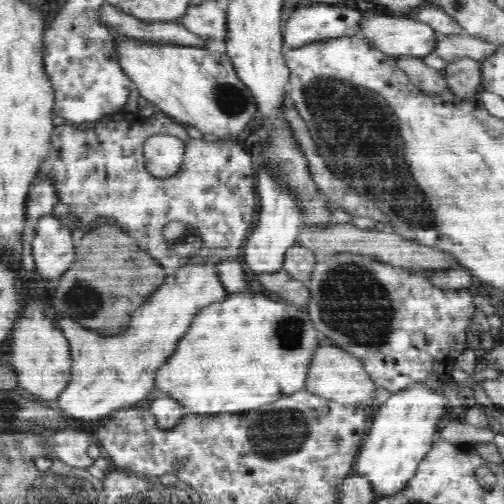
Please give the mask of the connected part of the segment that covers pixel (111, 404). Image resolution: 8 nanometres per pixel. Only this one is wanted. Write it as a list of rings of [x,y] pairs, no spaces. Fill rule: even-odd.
[[[208,261],[188,263],[168,274],[160,288],[134,312],[130,328],[120,335],[102,338],[70,318],[60,318],[56,324],[69,340],[72,376],[53,407],[72,422],[86,420],[100,424],[113,410],[131,407],[146,396],[154,396],[158,367],[174,354],[178,341],[200,312],[198,308],[226,298],[226,289],[215,267],[216,263]]]

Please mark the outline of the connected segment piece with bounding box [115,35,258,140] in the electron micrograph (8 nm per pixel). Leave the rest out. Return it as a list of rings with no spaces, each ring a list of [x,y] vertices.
[[[115,35],[116,51],[122,71],[136,85],[139,94],[154,103],[157,112],[164,113],[183,125],[196,127],[203,134],[214,134],[218,139],[236,140],[240,132],[258,114],[258,105],[250,90],[238,79],[232,60],[227,54],[217,54],[200,46],[147,44],[130,37]]]

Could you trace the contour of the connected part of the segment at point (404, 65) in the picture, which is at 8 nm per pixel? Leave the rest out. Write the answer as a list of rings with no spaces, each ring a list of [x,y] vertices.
[[[400,56],[397,58],[397,66],[412,84],[428,95],[437,95],[448,89],[444,71],[427,66],[422,57]]]

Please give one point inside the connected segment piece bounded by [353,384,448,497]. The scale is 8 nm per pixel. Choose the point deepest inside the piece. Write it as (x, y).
(404, 427)

